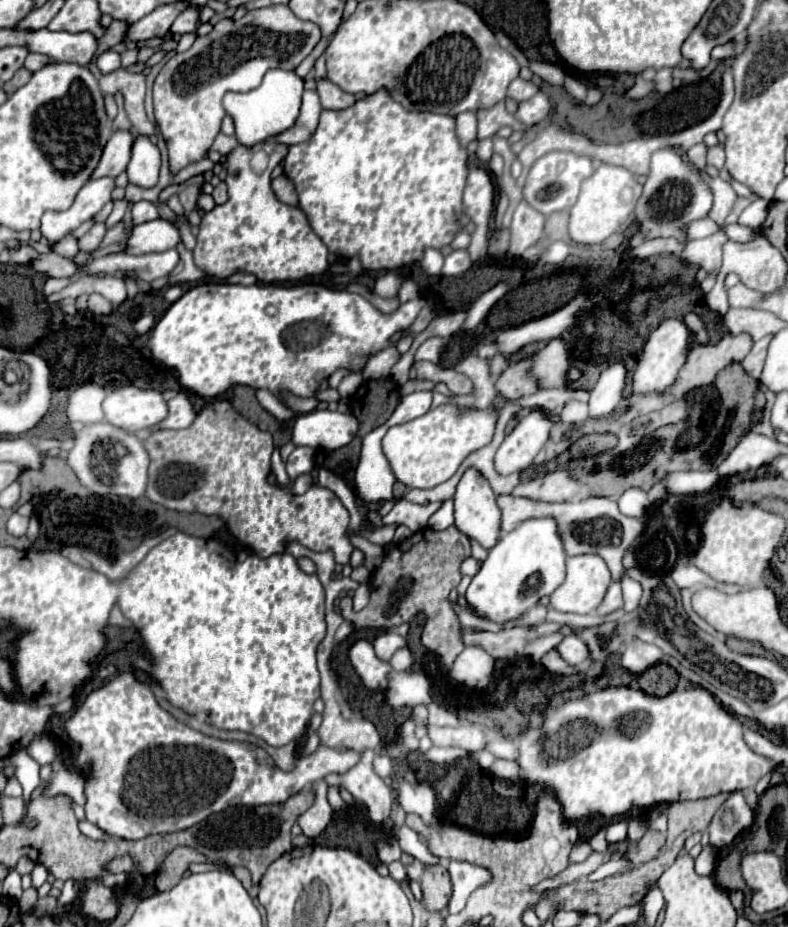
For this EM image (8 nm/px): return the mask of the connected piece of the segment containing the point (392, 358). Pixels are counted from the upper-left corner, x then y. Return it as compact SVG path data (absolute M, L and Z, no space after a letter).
M388 347L384 351L380 351L378 355L374 355L368 363L366 363L366 369L362 373L364 379L382 379L382 377L388 377L390 375L390 369L392 365L400 359L396 347Z

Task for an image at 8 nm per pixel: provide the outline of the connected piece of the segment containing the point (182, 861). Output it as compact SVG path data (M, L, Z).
M176 847L166 861L160 865L158 873L156 873L156 889L158 891L170 891L174 885L178 885L178 881L184 877L184 873L188 871L190 863L196 861L198 853L190 847Z

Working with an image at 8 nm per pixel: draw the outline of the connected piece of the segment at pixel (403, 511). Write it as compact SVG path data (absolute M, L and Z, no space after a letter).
M400 499L392 511L386 515L384 523L386 525L406 525L412 533L418 529L424 529L430 515L440 507L440 503L428 503L428 505L418 505L408 499Z

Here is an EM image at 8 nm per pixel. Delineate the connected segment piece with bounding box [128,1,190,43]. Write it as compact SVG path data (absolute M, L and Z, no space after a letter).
M174 1L170 5L160 5L150 15L130 25L128 37L136 43L150 37L164 37L164 33L174 23L174 17L178 17L178 13L182 13L182 9L188 9L188 7L190 7L190 1Z

